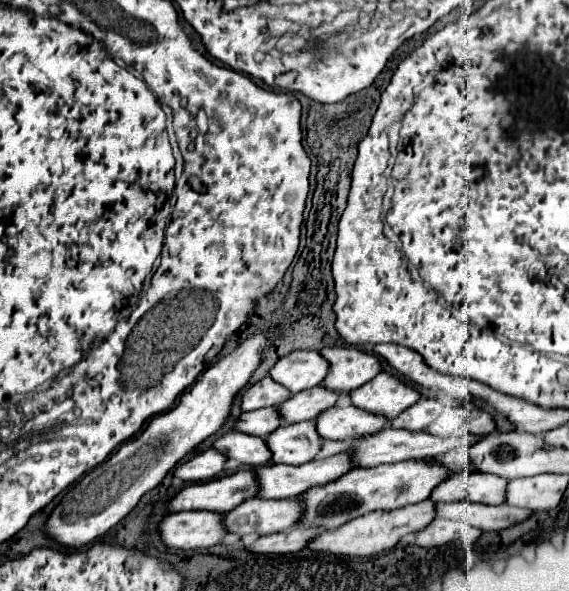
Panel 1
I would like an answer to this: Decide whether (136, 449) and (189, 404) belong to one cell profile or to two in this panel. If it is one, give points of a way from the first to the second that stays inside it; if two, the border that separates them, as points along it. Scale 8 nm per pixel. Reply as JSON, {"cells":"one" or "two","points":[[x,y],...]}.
{"cells":"one","points":[[193,415]]}

